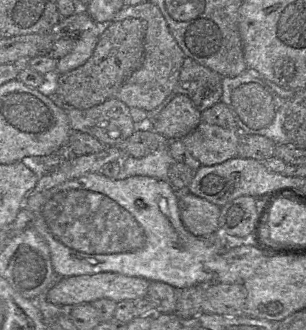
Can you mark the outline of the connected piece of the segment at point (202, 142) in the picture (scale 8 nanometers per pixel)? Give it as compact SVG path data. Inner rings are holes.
M201 121L182 142L191 155L204 166L220 164L238 157L241 133Z

